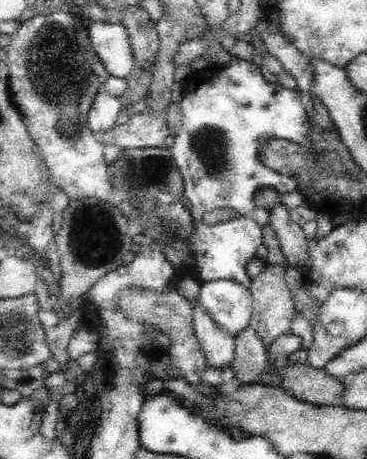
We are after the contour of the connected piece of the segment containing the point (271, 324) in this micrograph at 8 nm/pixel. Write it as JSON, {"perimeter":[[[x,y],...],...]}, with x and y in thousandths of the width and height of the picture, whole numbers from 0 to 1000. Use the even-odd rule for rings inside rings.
{"perimeter":[[[736,573],[722,577],[692,606],[684,606],[681,638],[687,641],[689,658],[681,706],[728,756],[766,728],[790,723],[793,702],[804,693],[804,662],[774,606],[777,577],[763,580]]]}

